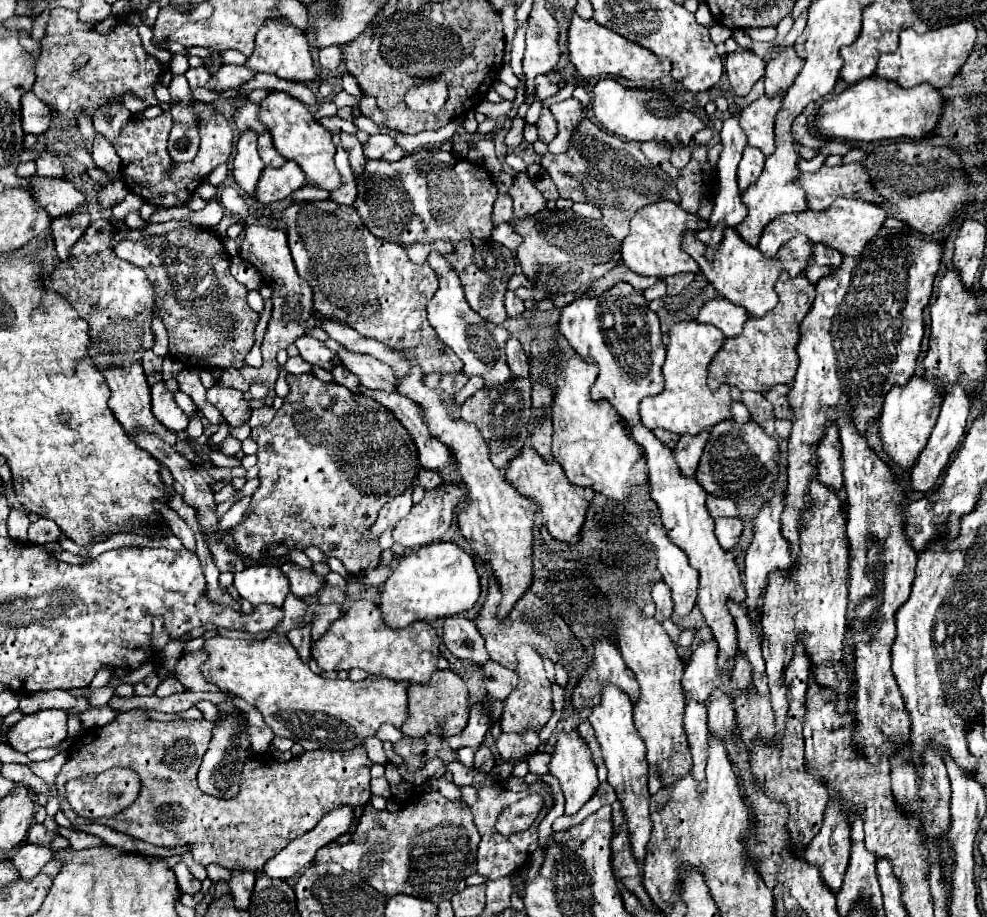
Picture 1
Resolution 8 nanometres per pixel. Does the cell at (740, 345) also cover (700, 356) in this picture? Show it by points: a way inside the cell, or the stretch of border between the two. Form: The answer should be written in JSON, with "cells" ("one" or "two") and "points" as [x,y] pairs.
{"cells":"two","points":[[726,338],[720,350],[715,353],[714,358],[708,364],[707,383],[711,390],[716,390],[723,383],[729,384],[731,387]]}

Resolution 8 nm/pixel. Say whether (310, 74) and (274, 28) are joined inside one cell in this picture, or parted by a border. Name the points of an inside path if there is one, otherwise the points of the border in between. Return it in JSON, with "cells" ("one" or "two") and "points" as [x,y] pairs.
{"cells":"one","points":[[294,67]]}

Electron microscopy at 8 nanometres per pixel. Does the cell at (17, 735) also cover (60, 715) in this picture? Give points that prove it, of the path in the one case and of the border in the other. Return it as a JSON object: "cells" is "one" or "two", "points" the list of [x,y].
{"cells":"one","points":[[39,723]]}

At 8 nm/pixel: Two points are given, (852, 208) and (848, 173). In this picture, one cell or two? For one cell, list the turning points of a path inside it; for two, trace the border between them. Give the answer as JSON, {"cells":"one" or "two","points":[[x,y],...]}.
{"cells":"two","points":[[807,209],[813,211],[824,211],[832,205],[832,202],[838,196],[854,197],[862,200],[867,200],[868,202],[877,203]]}

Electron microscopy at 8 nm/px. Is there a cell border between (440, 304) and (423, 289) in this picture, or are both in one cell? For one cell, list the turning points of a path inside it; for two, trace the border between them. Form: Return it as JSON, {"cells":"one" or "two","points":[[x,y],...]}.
{"cells":"two","points":[[428,263],[440,280],[439,288],[427,303],[427,319],[433,331],[436,331],[436,334],[440,337],[440,340],[458,356]]}

